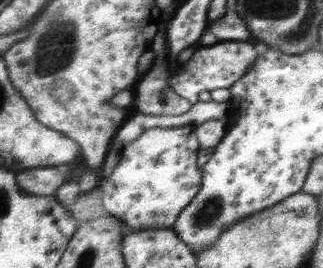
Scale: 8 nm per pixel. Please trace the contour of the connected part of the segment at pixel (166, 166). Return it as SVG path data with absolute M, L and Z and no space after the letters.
M196 124L174 129L150 129L125 145L120 149L120 160L112 174L106 179L102 177L99 182L98 188L102 190L99 206L104 207L112 216L119 217L128 227L139 231L170 227L177 220L180 211L192 202L202 187L203 170L196 164L201 145L195 131Z

